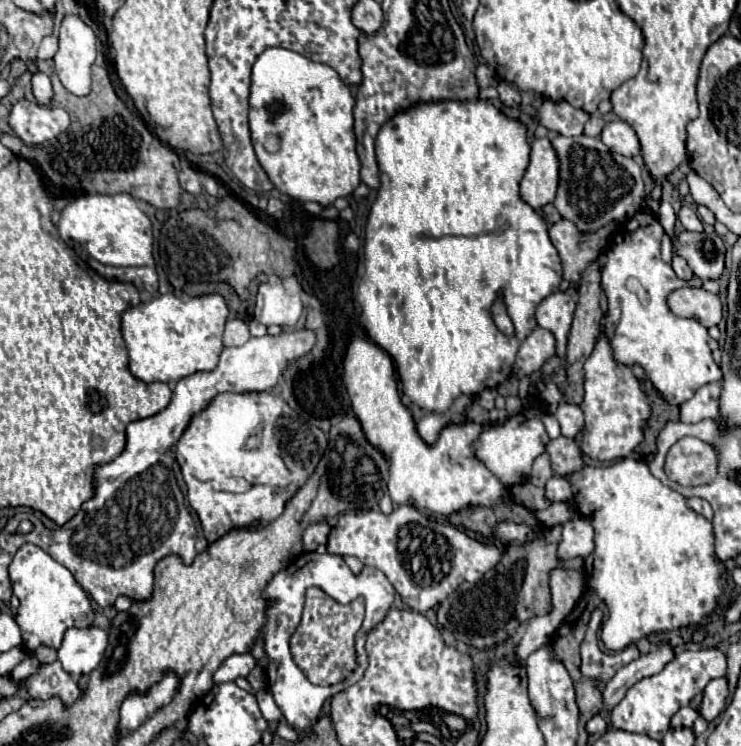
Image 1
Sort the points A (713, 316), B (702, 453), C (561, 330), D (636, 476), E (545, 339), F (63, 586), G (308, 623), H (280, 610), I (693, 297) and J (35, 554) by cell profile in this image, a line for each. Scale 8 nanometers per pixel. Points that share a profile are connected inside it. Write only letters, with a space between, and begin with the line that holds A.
A I
B
C
D
E
F J
G
H

